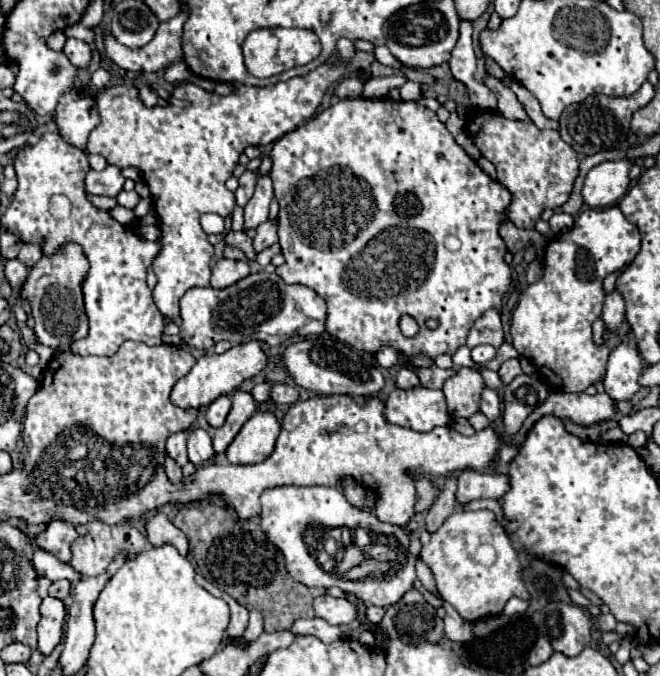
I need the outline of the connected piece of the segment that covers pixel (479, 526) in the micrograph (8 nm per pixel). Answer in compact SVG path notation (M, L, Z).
M489 510L451 514L443 526L431 534L431 542L423 546L421 558L433 572L439 596L467 622L475 622L489 614L501 614L511 596L529 598L519 554Z

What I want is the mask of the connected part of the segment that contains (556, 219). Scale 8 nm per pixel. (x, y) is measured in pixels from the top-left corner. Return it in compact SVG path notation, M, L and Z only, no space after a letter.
M555 212L555 214L551 216L549 224L551 224L551 230L553 230L555 234L559 234L559 232L565 232L565 230L569 230L569 228L573 226L573 216L569 216L569 214L565 214L565 212Z

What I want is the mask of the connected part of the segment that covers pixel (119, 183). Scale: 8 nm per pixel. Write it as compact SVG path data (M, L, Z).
M107 166L105 170L89 170L85 176L85 190L93 196L117 196L123 190L125 176L117 166Z

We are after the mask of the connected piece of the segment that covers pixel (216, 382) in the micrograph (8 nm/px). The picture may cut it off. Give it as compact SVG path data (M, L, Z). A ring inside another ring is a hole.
M251 340L245 344L233 346L225 354L205 354L197 360L197 364L191 368L191 372L175 384L175 388L171 392L173 404L177 404L181 408L207 406L213 400L217 400L219 396L237 390L241 386L241 382L257 376L265 366L267 366L267 354L263 354L259 340Z

